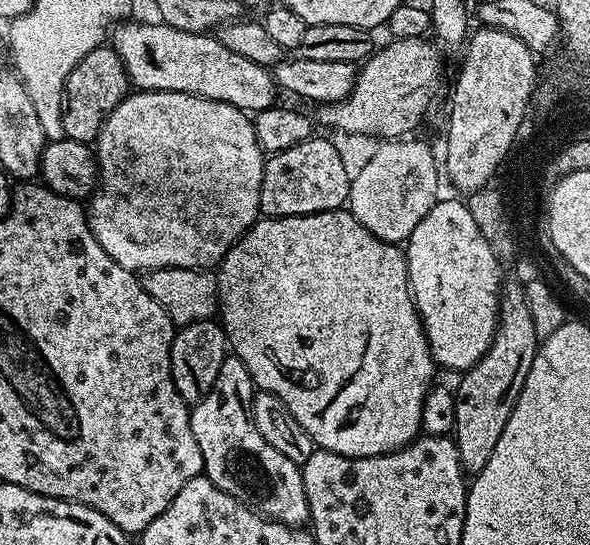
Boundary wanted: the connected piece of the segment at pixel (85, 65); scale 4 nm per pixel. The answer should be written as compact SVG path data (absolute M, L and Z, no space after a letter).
M101 46L90 50L74 70L70 70L70 78L64 87L64 117L62 128L65 137L91 145L105 118L115 110L124 97L129 95L130 81L124 68L122 58L111 46Z

